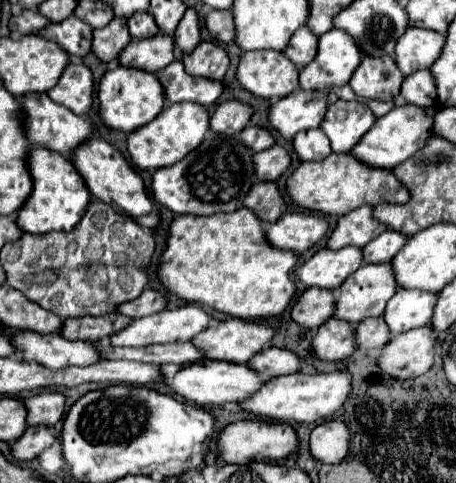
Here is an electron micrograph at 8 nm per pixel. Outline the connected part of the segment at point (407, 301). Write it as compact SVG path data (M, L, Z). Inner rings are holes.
M399 289L385 307L383 319L391 335L425 327L431 319L431 307L435 307L435 293L423 293L419 289Z

